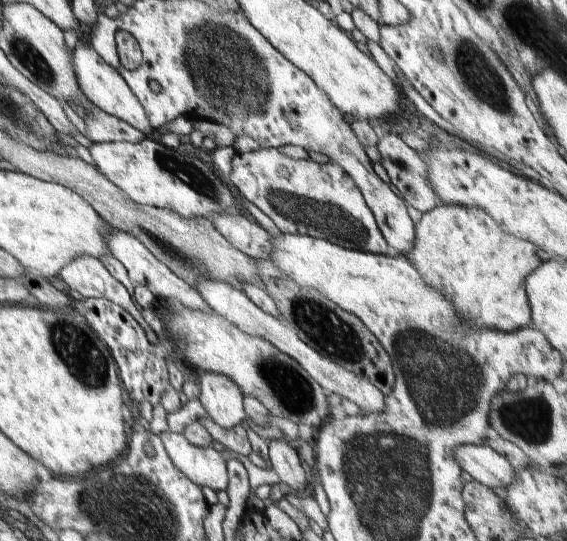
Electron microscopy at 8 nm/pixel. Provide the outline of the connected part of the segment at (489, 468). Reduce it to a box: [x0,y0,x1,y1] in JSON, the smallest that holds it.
[450,444,514,490]

